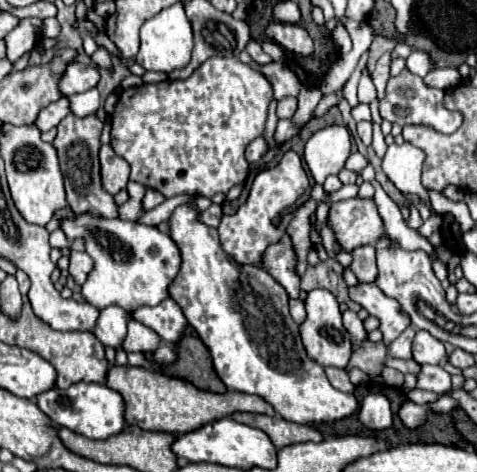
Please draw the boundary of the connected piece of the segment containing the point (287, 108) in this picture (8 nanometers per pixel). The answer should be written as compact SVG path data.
M288 97L288 99L282 99L280 103L278 103L278 117L280 119L290 119L292 115L294 115L294 111L296 111L296 101L294 101L294 97Z

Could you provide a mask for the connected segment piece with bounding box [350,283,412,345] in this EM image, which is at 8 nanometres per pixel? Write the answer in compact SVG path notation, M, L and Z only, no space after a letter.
M360 283L358 287L350 287L350 299L360 303L372 317L380 321L380 331L386 345L390 345L406 327L412 325L400 303L386 297L374 283Z

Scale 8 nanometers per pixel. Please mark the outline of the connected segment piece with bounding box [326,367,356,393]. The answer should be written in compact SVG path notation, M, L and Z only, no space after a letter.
M328 367L328 369L326 369L326 375L328 375L330 383L332 383L336 389L340 389L340 391L346 391L346 393L354 393L354 389L356 389L356 387L350 383L350 379L348 379L348 373L346 373L344 369Z

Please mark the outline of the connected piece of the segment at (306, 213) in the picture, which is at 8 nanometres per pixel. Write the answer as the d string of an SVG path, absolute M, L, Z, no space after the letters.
M314 185L310 191L310 199L300 205L292 217L292 221L286 227L286 233L290 235L290 241L294 243L294 251L298 251L298 277L302 277L302 271L306 271L306 255L312 247L310 243L310 215L316 211L318 203L324 199L322 185Z

